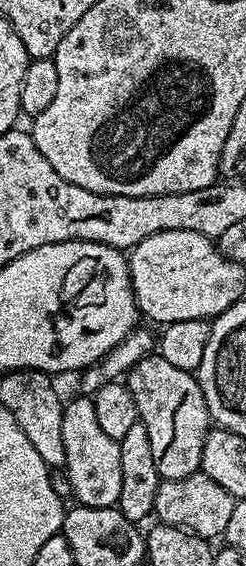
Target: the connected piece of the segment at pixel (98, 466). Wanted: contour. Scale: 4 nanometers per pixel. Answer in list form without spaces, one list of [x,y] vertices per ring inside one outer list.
[[[77,396],[62,407],[64,412],[61,433],[66,463],[64,472],[79,503],[92,508],[117,507],[120,496],[120,448],[112,436],[107,436],[96,421],[93,397]]]

